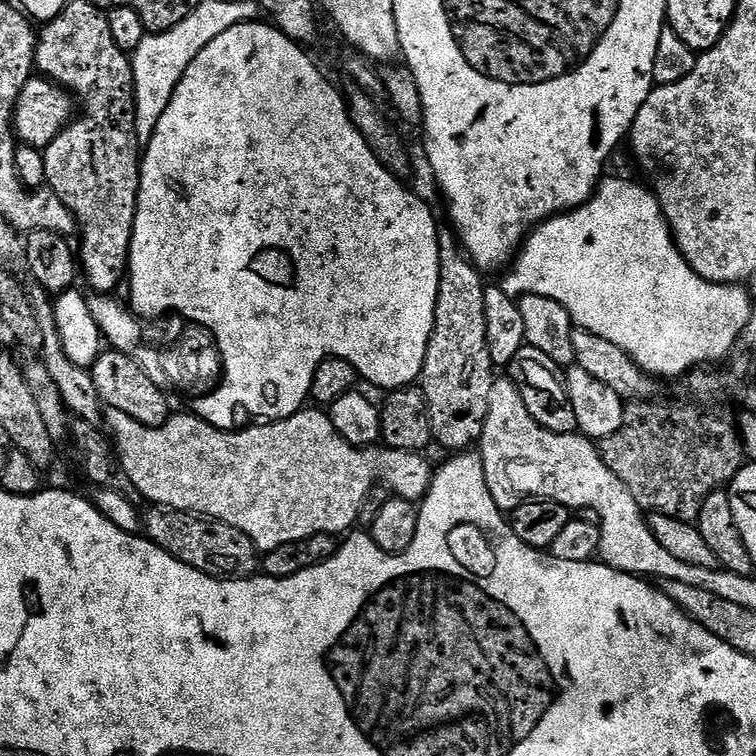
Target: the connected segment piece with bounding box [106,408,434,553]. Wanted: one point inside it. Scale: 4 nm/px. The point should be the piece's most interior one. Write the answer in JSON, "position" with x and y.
{"position":[277,481]}

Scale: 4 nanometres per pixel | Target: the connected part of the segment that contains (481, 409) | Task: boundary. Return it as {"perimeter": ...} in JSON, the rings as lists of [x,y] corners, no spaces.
{"perimeter":[[[452,234],[440,237],[440,281],[438,302],[434,314],[434,330],[420,371],[418,387],[424,392],[430,414],[432,439],[448,450],[468,450],[479,441],[484,419],[490,410],[490,390],[494,379],[494,365],[490,346],[486,342],[486,306],[484,305],[485,277],[468,259],[459,239]]]}

